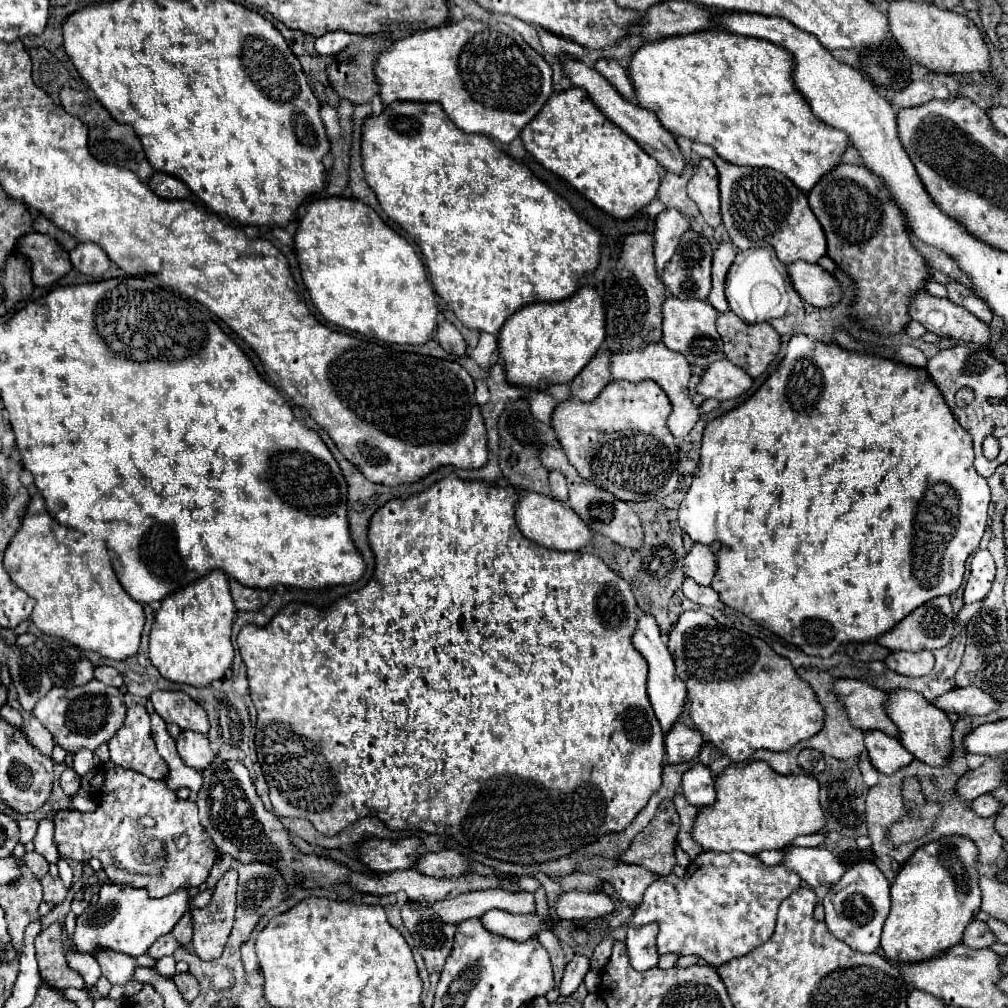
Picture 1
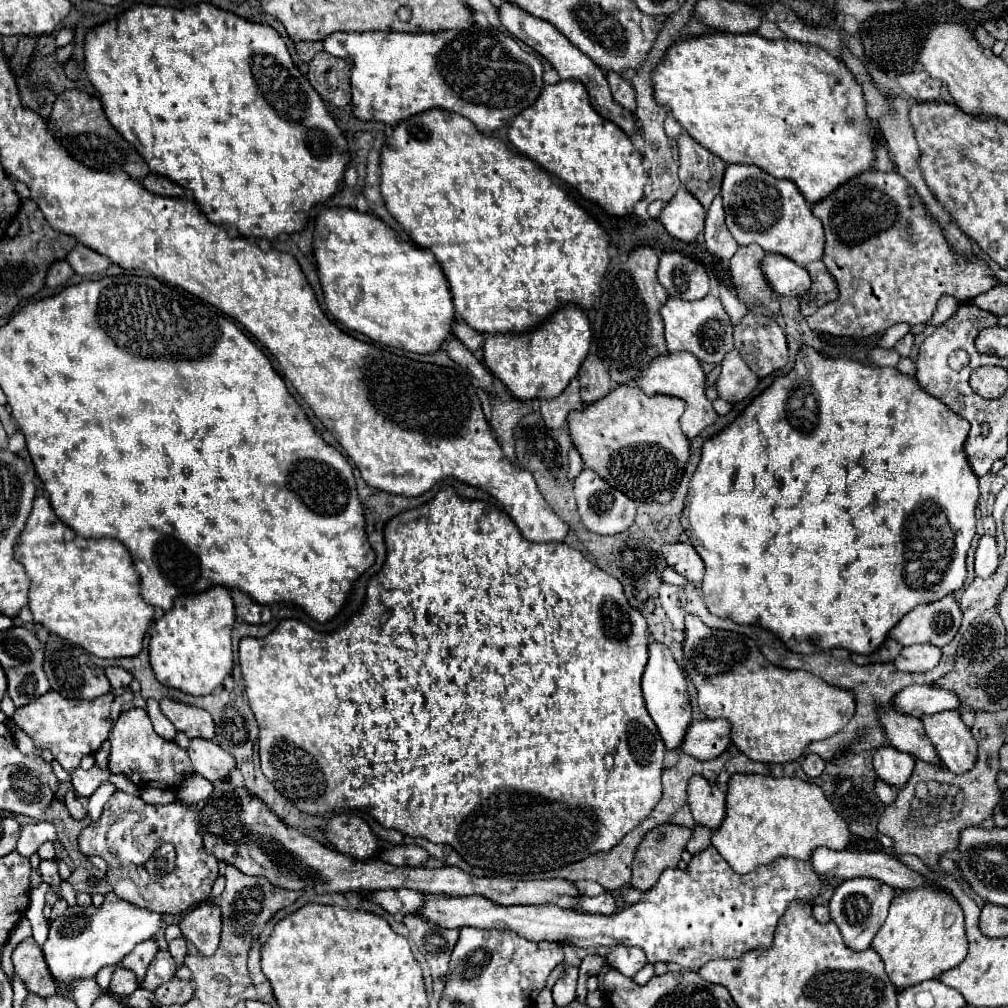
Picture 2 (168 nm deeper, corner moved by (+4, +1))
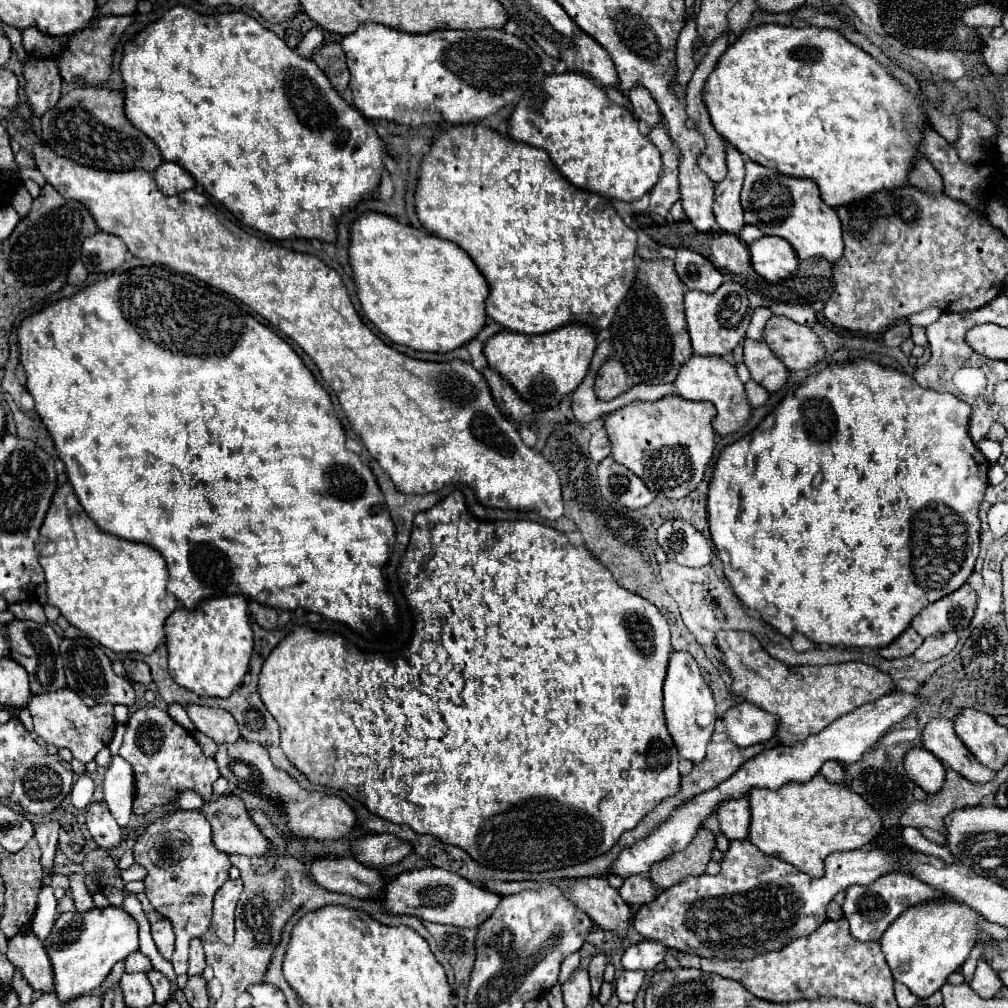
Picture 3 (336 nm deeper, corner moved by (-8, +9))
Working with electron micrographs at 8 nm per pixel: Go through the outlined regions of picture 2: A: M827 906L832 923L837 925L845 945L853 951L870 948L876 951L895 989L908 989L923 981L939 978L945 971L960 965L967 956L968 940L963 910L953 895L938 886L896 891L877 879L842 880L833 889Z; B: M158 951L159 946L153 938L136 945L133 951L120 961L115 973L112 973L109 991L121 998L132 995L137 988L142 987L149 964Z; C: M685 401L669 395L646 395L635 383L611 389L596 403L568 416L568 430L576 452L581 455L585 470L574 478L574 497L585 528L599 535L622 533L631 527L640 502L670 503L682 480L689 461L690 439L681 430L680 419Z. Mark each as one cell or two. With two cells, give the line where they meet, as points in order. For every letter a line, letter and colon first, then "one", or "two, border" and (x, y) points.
A: two, border (897, 891), (888, 906), (884, 920), (870, 942), (871, 947)
B: two, border (119, 966), (129, 970), (139, 986)
C: two, border (585, 468), (596, 472), (606, 482), (618, 488), (638, 503)

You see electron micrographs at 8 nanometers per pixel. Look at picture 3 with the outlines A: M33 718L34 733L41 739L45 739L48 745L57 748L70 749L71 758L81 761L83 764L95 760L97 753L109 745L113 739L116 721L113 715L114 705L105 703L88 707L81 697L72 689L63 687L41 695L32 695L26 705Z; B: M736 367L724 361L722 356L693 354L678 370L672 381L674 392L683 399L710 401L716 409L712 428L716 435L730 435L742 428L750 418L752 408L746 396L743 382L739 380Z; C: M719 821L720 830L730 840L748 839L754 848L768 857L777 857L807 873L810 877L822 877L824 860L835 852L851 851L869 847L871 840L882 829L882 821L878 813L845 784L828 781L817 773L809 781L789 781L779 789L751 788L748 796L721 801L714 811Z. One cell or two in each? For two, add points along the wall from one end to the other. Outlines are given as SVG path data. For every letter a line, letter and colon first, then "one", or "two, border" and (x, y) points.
A: one
B: one
C: two, border (748, 796), (749, 824), (747, 838)

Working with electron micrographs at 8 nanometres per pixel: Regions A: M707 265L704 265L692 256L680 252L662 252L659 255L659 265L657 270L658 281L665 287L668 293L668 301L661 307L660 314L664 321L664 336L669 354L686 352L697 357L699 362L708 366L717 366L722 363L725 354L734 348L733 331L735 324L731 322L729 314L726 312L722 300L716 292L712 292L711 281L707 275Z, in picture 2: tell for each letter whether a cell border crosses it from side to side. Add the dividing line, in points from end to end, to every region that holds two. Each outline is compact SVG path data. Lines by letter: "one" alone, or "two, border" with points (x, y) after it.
A: two, border (712, 292), (695, 300), (669, 297)

